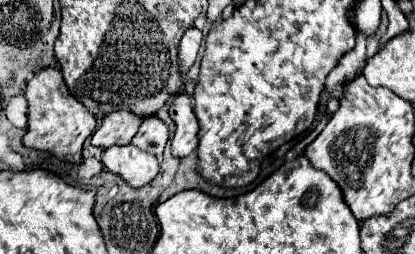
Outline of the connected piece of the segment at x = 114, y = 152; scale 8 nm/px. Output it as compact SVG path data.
M133 144L111 146L103 152L101 160L111 174L121 176L133 188L149 184L159 172L157 158L145 150L139 150Z

